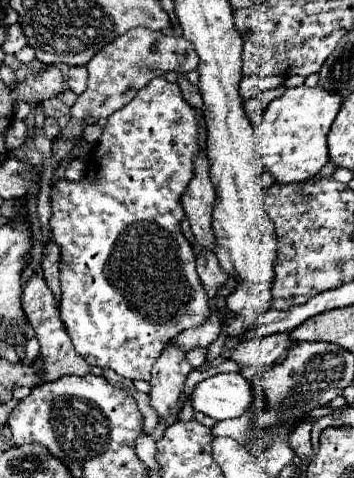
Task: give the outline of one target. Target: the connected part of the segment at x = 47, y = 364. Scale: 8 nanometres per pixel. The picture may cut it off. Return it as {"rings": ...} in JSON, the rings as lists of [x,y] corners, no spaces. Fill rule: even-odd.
{"rings":[[[32,276],[26,284],[24,290],[24,314],[28,324],[34,328],[34,336],[40,342],[40,352],[38,356],[32,360],[32,366],[36,368],[36,374],[40,378],[40,384],[48,384],[58,380],[60,376],[66,374],[76,374],[76,376],[86,376],[90,372],[90,366],[86,364],[86,360],[82,360],[82,356],[78,356],[78,352],[72,346],[72,340],[60,320],[60,308],[58,302],[52,294],[52,290],[48,288],[44,276]]]}

